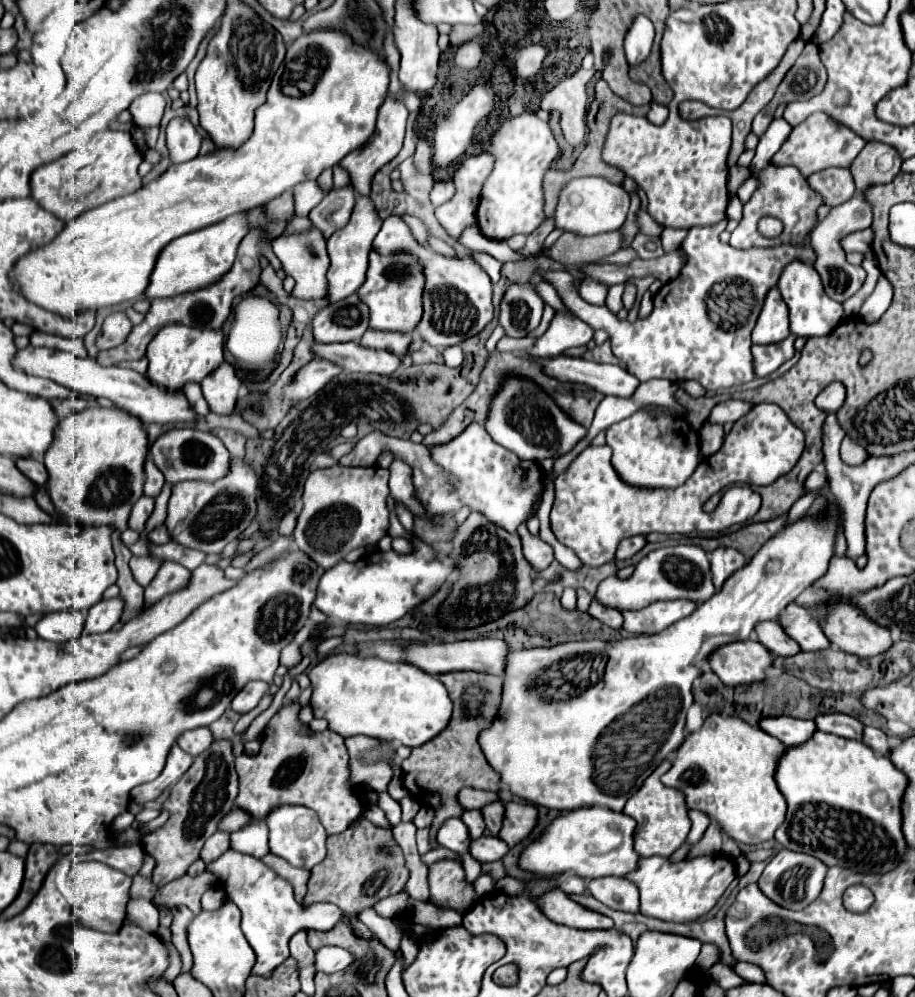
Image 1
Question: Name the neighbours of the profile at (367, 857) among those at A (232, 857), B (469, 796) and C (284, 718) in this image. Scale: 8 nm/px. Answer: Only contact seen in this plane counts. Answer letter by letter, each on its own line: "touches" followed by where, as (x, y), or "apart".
A: touches (335, 905)
B: apart
C: touches (345, 829)

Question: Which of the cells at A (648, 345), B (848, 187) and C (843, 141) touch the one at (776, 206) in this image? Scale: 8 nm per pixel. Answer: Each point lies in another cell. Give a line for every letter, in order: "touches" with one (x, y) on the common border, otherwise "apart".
A: touches (766, 246)
B: touches (813, 190)
C: touches (789, 165)

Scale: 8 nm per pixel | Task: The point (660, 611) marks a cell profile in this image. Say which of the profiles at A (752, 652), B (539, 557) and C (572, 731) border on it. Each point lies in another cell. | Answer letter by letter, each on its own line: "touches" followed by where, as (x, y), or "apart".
A: apart
B: apart
C: touches (669, 626)

